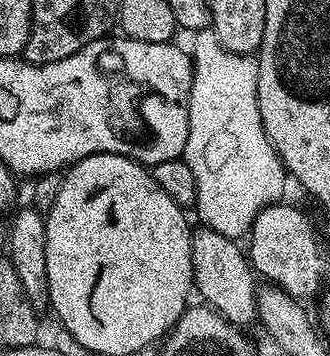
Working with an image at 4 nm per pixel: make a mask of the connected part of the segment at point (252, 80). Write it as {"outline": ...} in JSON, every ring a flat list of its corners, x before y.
{"outline":[[213,28,201,29,199,33,193,34,194,49,192,48,192,60,194,62,194,82,190,88,190,106,188,107,188,139,186,140,186,151,184,159,188,167,192,169,192,175,196,178,196,191,198,192,198,203,196,212,203,217,205,228,220,231,220,235,242,239,251,232,254,220,260,215,266,206,275,204,282,193,282,188,288,182,288,174,282,167,282,160,278,158,278,152,270,146,268,135,264,131,264,123,260,117,260,107,258,106,258,63,253,56,241,53,229,53,218,36,214,34]]}

